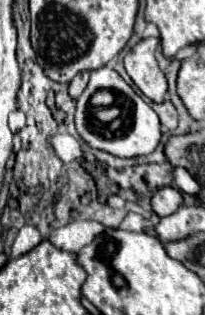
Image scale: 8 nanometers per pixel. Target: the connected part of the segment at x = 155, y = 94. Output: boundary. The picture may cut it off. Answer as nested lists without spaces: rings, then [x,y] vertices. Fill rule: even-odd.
[[[142,39],[124,57],[126,73],[130,75],[134,85],[154,103],[162,103],[168,91],[166,77],[156,61],[158,47],[160,47],[160,39]]]

